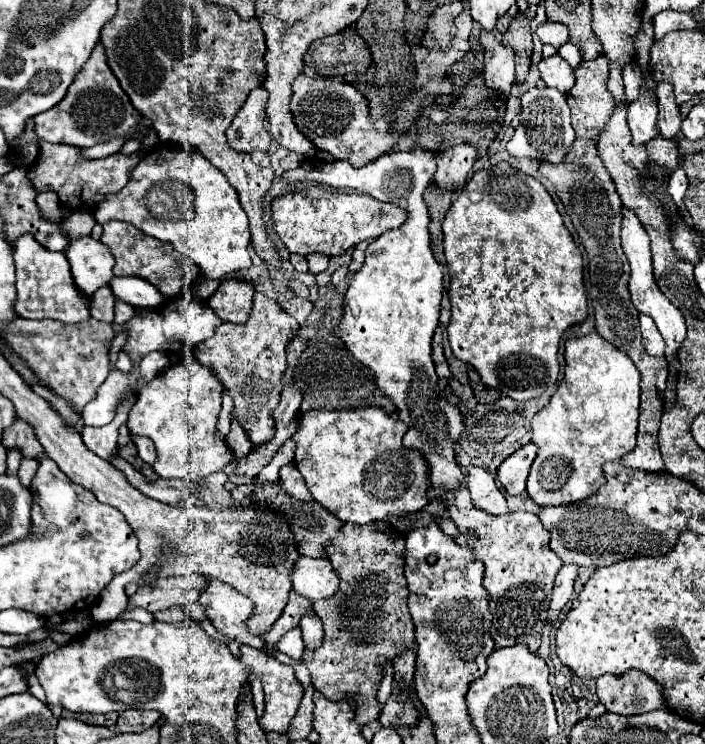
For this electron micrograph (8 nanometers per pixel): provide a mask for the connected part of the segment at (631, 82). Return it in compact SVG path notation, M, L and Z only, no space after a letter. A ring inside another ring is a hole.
M629 64L625 66L623 72L623 80L625 80L625 94L627 100L635 100L637 98L637 86L639 86L639 66L637 64Z

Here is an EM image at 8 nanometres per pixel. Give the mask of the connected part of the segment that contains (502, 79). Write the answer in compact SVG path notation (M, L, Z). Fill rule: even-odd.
M481 34L481 44L485 46L485 84L487 88L499 92L503 98L509 96L515 82L515 62L513 50L503 46L497 34Z

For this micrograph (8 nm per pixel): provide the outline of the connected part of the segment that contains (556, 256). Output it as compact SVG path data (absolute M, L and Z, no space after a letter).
M499 162L497 166L489 170L477 170L471 180L465 184L465 188L459 192L457 200L451 204L451 208L445 214L443 220L443 248L445 248L445 258L447 258L447 268L451 276L451 290L449 290L449 300L451 300L451 324L447 328L449 332L449 342L453 348L453 354L471 364L485 386L501 390L503 396L509 396L513 400L533 400L541 396L547 388L555 386L559 378L559 364L557 364L557 346L561 336L569 326L581 324L587 318L587 292L583 284L583 258L573 242L569 230L563 226L563 218L557 212L557 206L549 192L543 188L543 184L529 174L519 172L517 168L509 166L507 162Z

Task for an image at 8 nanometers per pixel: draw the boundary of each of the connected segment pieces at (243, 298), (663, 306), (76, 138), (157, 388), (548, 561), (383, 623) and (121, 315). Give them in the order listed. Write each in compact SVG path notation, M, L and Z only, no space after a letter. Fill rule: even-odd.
M225 278L221 280L217 292L209 298L207 304L219 318L223 318L223 322L243 324L251 312L253 294L255 294L253 282Z
M623 208L623 226L621 226L621 244L623 244L623 250L625 250L625 256L631 264L631 276L629 276L629 292L631 292L631 300L633 300L633 306L641 312L641 314L647 314L655 320L663 340L665 340L665 358L669 362L669 370L671 372L677 372L679 368L679 362L677 362L677 350L681 346L681 342L685 340L685 318L683 314L669 302L669 298L657 288L655 280L653 280L653 270L651 270L651 250L649 250L649 236L645 232L645 228L641 226L641 222L637 220L637 216Z
M101 40L93 48L87 64L81 68L81 72L69 86L65 98L51 110L41 112L33 118L35 134L41 140L73 144L79 148L89 148L99 142L107 142L115 136L129 134L135 130L139 120L141 120L141 114L133 108L133 104L129 102L129 96L123 92L115 74L109 70Z
M193 358L193 376L158 376L145 386L141 400L129 412L129 432L147 436L157 448L157 462L152 467L161 478L187 478L201 480L213 472L221 472L229 464L229 450L225 440L215 434L217 416L221 410L221 382L209 368ZM199 442L199 444L197 444ZM209 442L209 446L201 444Z
M465 486L455 488L453 500L447 500L445 508L459 530L455 542L459 546L471 546L475 552L473 558L485 564L483 586L489 592L489 610L493 614L489 632L495 640L495 648L525 644L531 652L537 652L549 610L549 594L563 566L561 558L549 548L549 530L545 530L537 514L531 512L491 516L477 510Z
M369 522L365 526L357 524L343 524L339 530L339 536L333 538L333 542L325 544L325 552L329 556L329 562L337 570L341 584L333 598L317 600L313 604L315 614L323 620L323 642L319 648L303 652L303 664L309 668L313 686L317 692L321 692L325 698L333 702L349 702L355 710L355 718L361 726L373 722L381 714L381 704L377 700L377 690L383 680L383 666L385 662L397 658L405 650L413 648L415 642L415 628L411 614L407 610L407 582L403 576L405 566L405 534L395 530L389 522Z
M117 300L115 302L115 320L113 320L113 324L123 324L129 318L133 318L133 314L135 314L135 308L133 306L129 306L127 302Z

